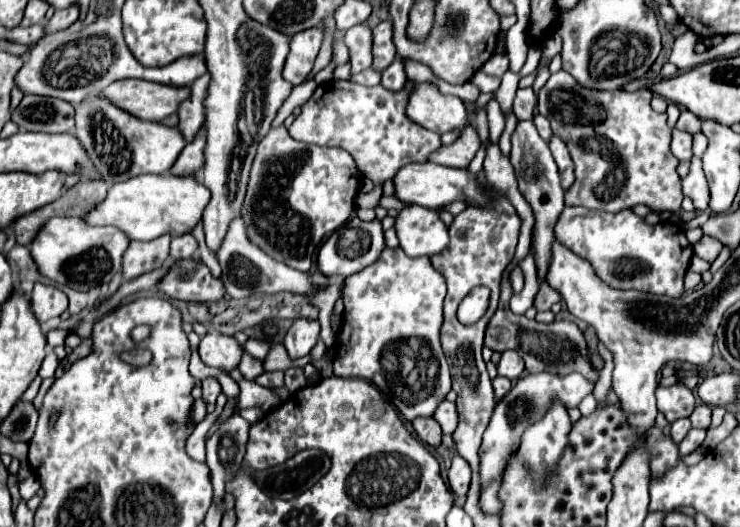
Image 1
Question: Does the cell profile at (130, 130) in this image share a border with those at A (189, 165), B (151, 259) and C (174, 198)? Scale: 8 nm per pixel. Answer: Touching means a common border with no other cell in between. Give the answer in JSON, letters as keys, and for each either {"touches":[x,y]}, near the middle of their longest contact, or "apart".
{"A":{"touches":[177,156]},"B":"apart","C":{"touches":[138,175]}}

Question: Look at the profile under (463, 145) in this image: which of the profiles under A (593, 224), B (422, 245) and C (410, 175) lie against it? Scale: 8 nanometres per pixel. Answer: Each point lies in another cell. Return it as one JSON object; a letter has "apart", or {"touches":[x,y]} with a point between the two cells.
{"A":"apart","B":"apart","C":{"touches":[446,166]}}

